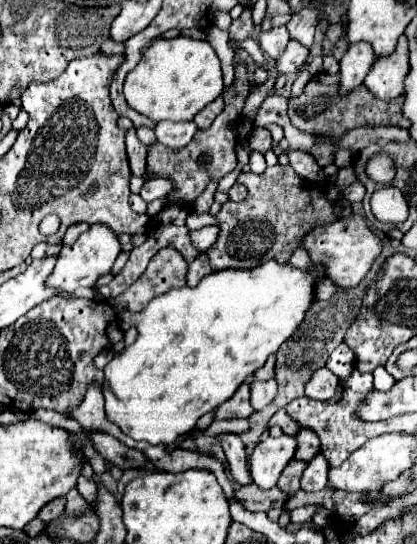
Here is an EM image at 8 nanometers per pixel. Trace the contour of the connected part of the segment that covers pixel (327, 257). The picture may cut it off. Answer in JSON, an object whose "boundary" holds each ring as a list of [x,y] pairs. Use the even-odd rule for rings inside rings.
{"boundary":[[[347,216],[327,226],[317,226],[309,234],[303,236],[301,248],[309,252],[309,258],[315,266],[325,268],[325,276],[337,286],[337,288],[353,288],[357,286],[363,276],[369,272],[373,260],[381,252],[381,240],[367,228],[365,218],[361,216]]]}

